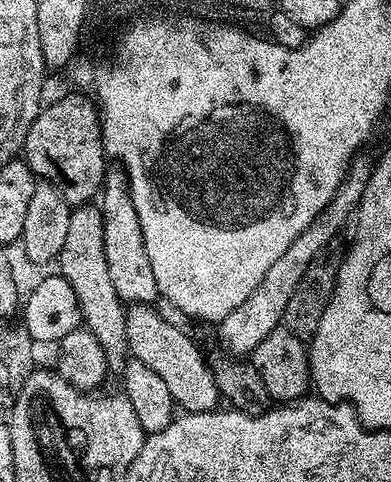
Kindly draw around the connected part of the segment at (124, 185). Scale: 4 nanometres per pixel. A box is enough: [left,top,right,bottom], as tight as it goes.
[101,169,160,305]

